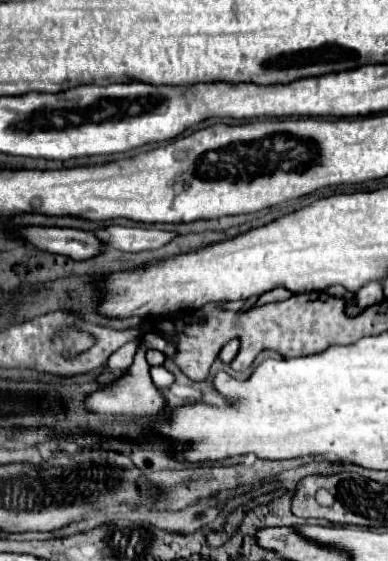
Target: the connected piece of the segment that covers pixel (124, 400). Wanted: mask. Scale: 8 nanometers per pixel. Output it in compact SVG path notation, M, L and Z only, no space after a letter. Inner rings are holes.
M143 343L137 347L137 355L129 369L129 375L125 375L123 379L119 379L113 385L109 385L107 389L93 393L87 399L87 407L91 411L111 413L111 415L153 415L155 417L163 409L163 405L165 405L165 399L161 397L161 393L157 391L157 387L153 385L153 381L149 377L149 365L145 361L145 345Z

